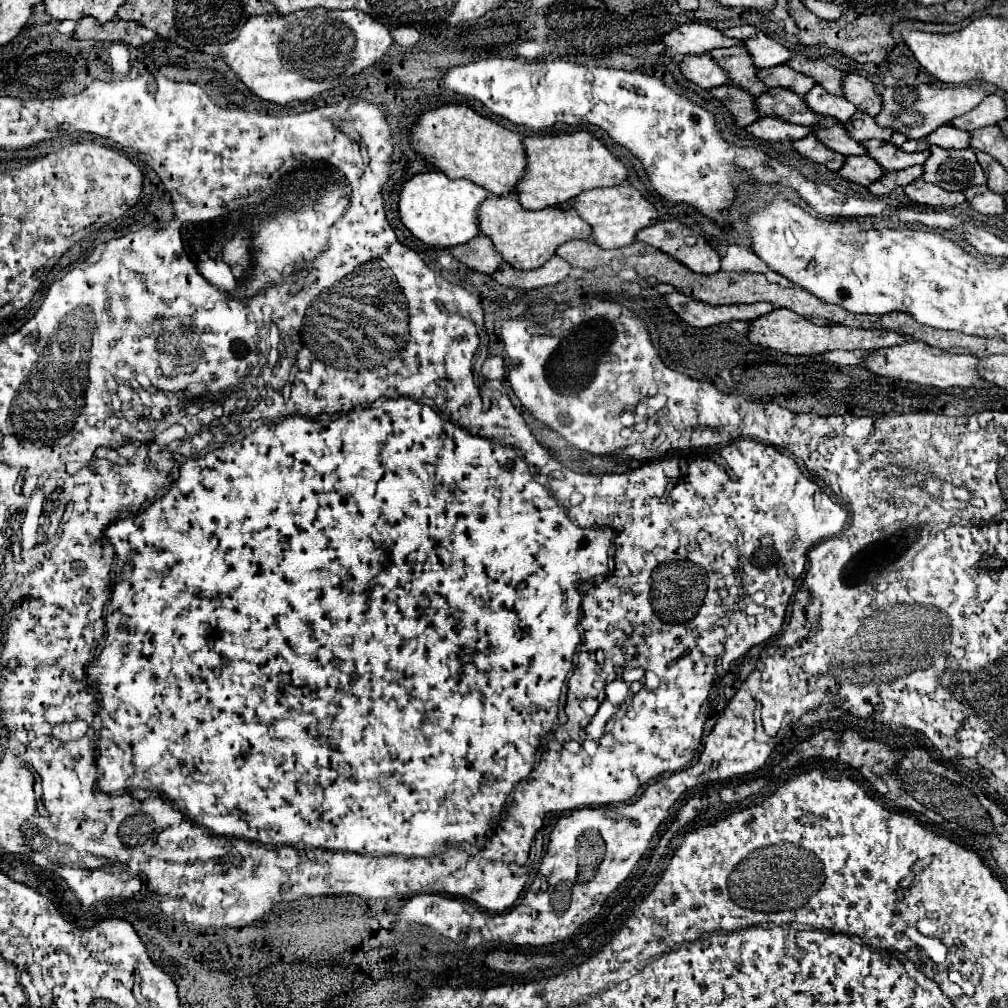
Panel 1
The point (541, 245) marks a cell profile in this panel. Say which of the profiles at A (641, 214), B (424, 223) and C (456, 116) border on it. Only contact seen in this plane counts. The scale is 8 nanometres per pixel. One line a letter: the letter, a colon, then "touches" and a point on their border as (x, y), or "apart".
A: touches (582, 218)
B: touches (478, 214)
C: touches (502, 195)

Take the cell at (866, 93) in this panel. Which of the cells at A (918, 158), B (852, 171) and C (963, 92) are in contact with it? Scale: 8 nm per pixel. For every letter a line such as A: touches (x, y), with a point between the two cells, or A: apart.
A: apart
B: apart
C: touches (881, 103)

